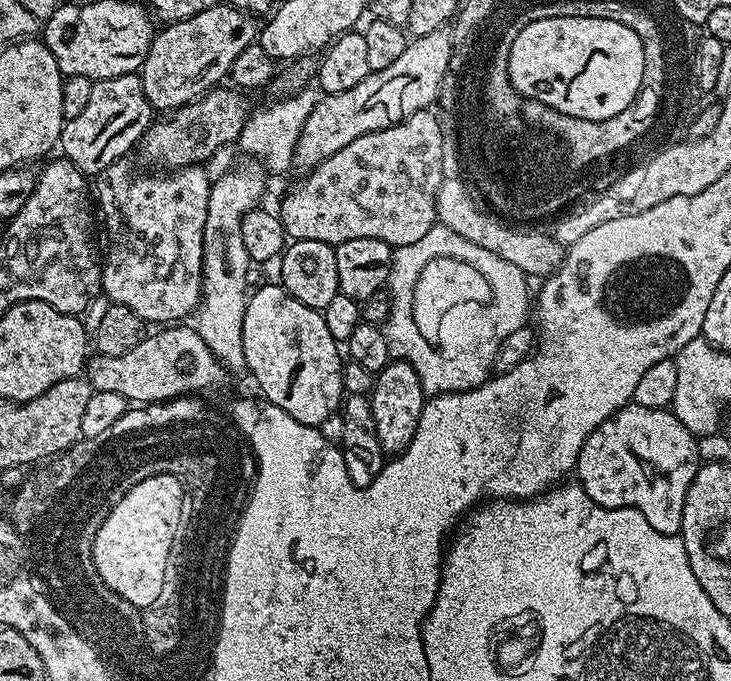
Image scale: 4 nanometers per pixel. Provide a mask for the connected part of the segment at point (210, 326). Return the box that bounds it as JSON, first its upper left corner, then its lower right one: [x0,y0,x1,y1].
[194,162,266,373]

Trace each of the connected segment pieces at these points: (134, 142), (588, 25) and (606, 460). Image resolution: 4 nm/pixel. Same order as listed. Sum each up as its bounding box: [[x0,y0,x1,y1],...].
[[58,74,154,178],[510,18,643,120],[574,403,700,536]]

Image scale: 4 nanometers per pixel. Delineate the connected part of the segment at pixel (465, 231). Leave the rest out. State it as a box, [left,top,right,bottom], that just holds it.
[436,178,565,278]

